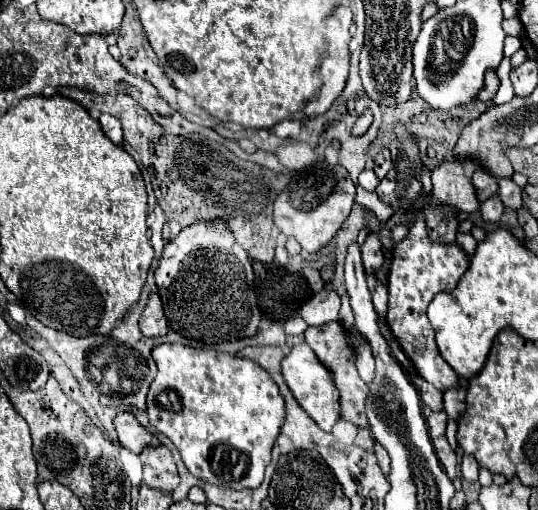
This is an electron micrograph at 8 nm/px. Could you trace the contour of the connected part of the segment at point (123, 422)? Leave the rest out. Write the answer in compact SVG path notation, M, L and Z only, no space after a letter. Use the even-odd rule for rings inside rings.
M123 412L115 418L115 428L117 428L117 434L119 434L119 442L123 448L139 454L143 448L147 446L155 446L159 444L157 436L151 434L147 428L143 428L137 418L131 414L131 412Z

